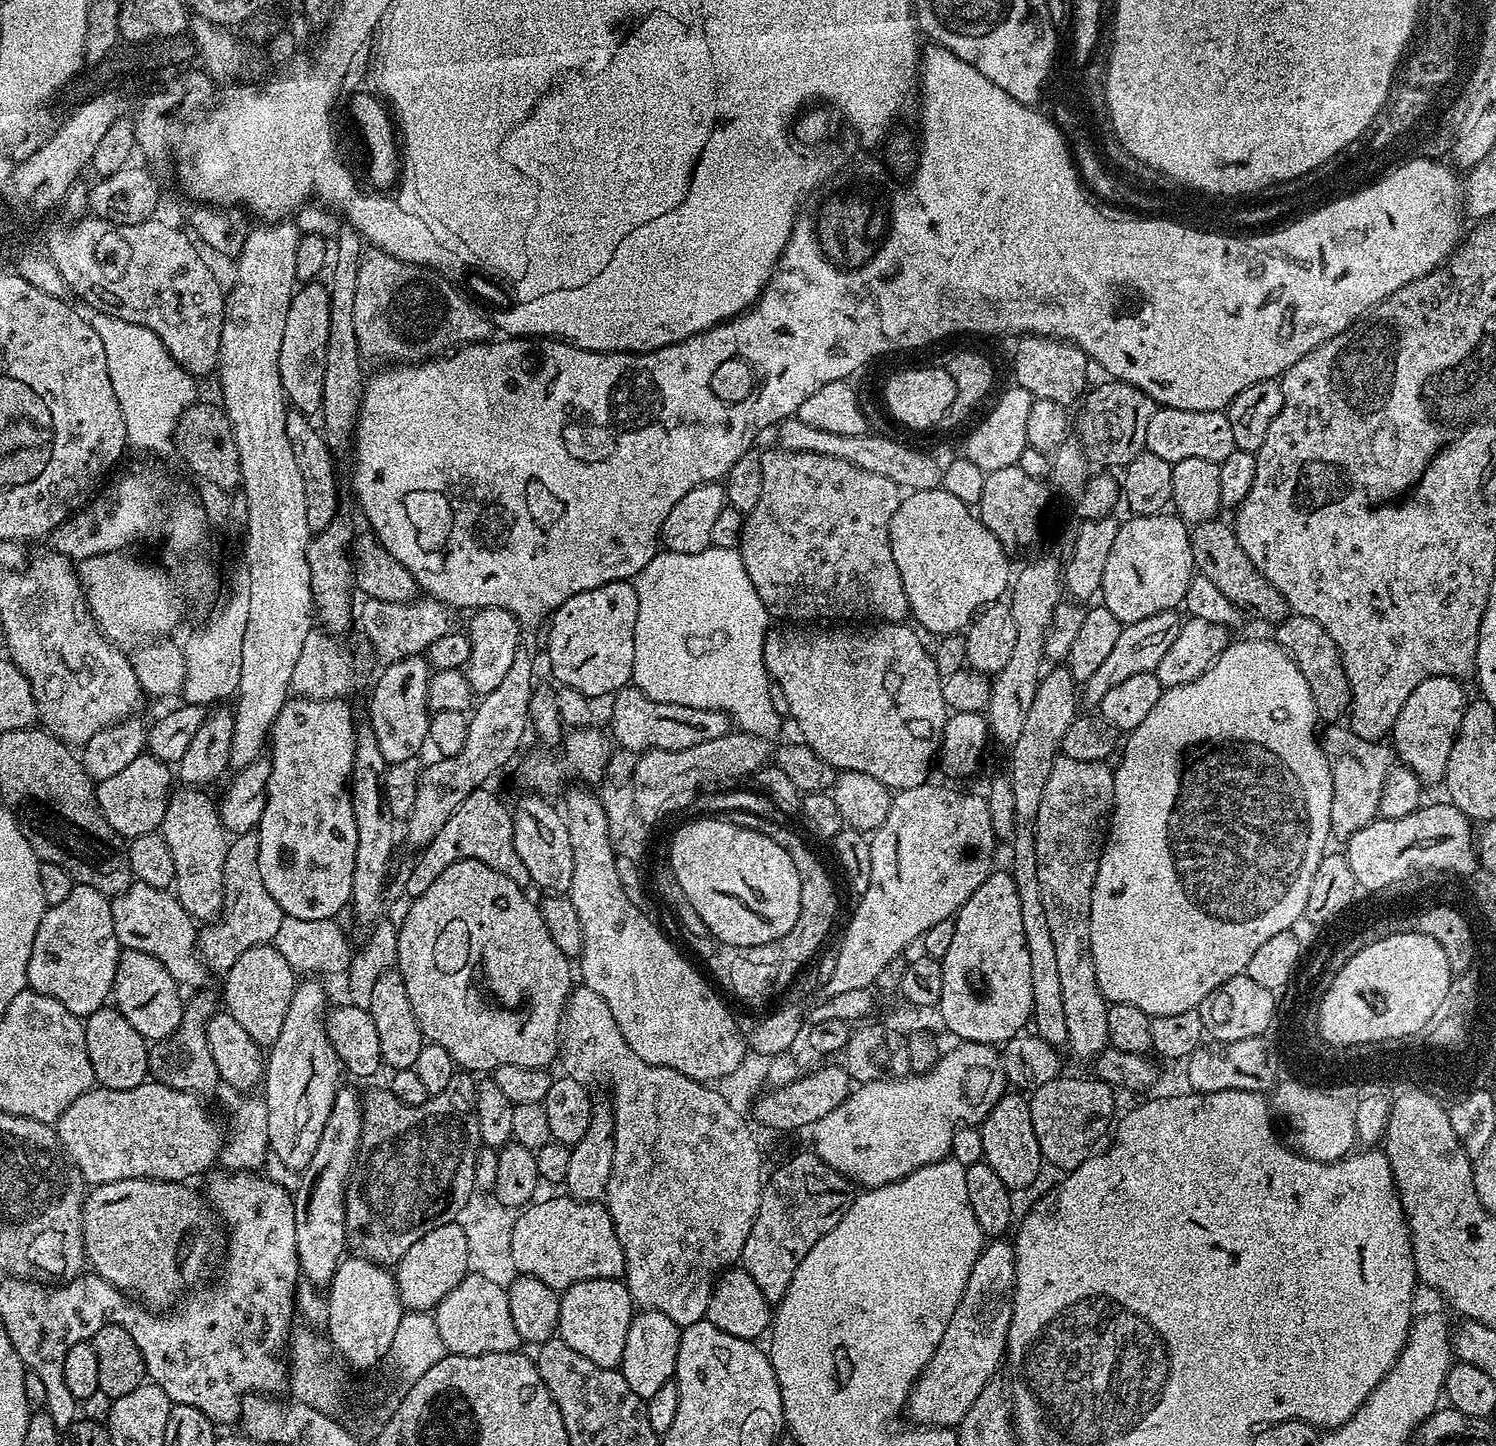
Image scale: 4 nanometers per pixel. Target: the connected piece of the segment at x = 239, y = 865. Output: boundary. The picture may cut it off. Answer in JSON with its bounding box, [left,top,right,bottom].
[198,831,285,974]

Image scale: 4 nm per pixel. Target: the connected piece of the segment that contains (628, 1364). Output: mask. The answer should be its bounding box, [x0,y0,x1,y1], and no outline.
[619,1308,681,1401]

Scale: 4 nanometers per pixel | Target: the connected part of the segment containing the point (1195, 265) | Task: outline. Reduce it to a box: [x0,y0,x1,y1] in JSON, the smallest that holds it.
[352,43,1462,624]

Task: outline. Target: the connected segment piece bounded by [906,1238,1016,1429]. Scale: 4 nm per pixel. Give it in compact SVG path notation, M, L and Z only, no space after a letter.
M996 1238L991 1242L985 1243L984 1249L978 1254L978 1262L974 1262L974 1266L970 1270L970 1279L966 1282L966 1290L962 1290L962 1298L958 1302L958 1306L946 1326L946 1334L942 1334L942 1342L938 1342L938 1350L934 1350L930 1362L926 1365L923 1372L921 1372L920 1377L916 1379L916 1383L912 1385L912 1393L908 1395L906 1412L907 1415L910 1414L913 1416L911 1419L917 1425L955 1429L962 1422L962 1418L966 1418L966 1414L970 1411L970 1406L974 1406L974 1401L978 1398L978 1394L982 1394L982 1390L987 1384L993 1383L995 1376L992 1375L999 1368L1001 1371L1002 1361L1005 1359L1008 1347L1008 1328L1012 1325L1012 1295L1014 1294L1014 1286L1016 1285L1016 1249L1009 1241L1008 1244L1006 1241L1007 1239L1004 1238Z

